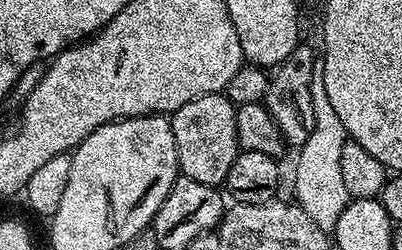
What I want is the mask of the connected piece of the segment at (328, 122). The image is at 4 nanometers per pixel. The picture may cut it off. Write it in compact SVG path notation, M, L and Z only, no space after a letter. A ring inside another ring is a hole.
M321 58L315 59L312 66L310 93L314 125L312 134L308 134L308 138L296 152L298 165L294 168L293 199L302 207L304 214L308 214L312 222L316 222L316 226L332 230L352 197L348 194L348 186L344 186L344 178L340 174L340 150L345 146L348 137L344 122L340 122L336 110L332 110L332 102L328 102L328 90L324 90L324 62Z

